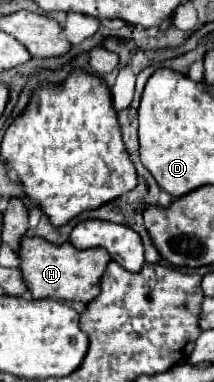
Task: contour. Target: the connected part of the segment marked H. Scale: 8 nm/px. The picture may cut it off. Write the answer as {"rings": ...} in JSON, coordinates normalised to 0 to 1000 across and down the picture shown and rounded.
{"rings":[[[103,618],[93,649],[84,649],[84,681],[93,681],[112,738],[150,780],[252,780],[252,785],[308,785],[308,791],[364,785],[411,796],[467,770],[458,738],[467,738],[477,707],[514,686],[514,670],[477,649],[364,654],[327,634],[262,644],[187,618]]]}

